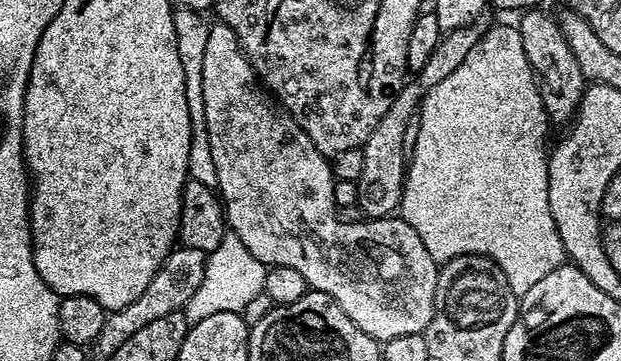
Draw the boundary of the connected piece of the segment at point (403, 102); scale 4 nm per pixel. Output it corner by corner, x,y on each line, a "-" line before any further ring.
404,89
399,91
394,98
392,105
387,113
374,126
373,132
363,143
362,157
364,158
364,168
361,169
361,177
358,185
358,210
362,210
366,218
381,219
392,216
399,208
399,203
403,199
403,183
406,179
407,160
404,157
405,132
409,124
414,120
419,107
422,106
424,92
418,89

